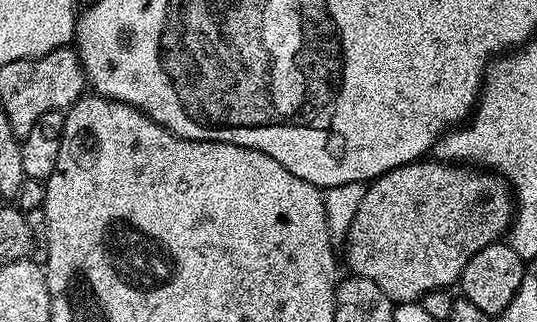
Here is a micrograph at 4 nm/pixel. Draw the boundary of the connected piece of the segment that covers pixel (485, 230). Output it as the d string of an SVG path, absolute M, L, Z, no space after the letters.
M417 161L415 163L407 163L401 167L395 167L393 171L388 171L385 175L377 177L377 179L371 180L365 186L362 205L358 205L358 213L354 217L347 235L342 240L342 246L344 246L342 259L343 262L344 259L348 262L349 272L352 275L362 277L366 281L374 281L374 285L378 285L378 289L382 289L382 293L386 293L386 297L391 299L393 304L396 305L399 303L417 302L423 300L426 293L451 288L459 280L466 261L470 257L474 257L474 253L478 253L478 249L497 242L509 230L514 218L514 196L512 194L512 188L499 175L489 173L483 169L469 169L464 165L453 165L443 161L428 162Z

